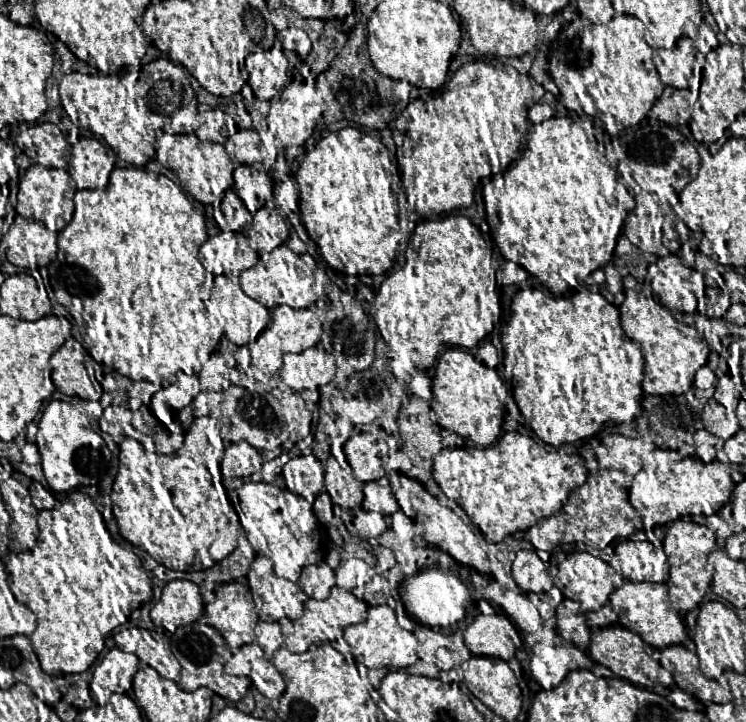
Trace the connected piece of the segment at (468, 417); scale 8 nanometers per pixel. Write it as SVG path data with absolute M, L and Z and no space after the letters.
M451 347L439 357L433 379L433 409L437 413L437 425L455 431L461 437L469 437L481 447L489 447L499 439L499 423L503 427L508 392L507 385L499 379L495 369L483 365L469 351Z

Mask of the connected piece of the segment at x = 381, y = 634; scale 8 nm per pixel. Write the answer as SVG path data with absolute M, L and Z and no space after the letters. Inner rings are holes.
M375 605L369 607L369 619L365 623L349 625L343 631L343 637L349 647L351 655L357 663L363 663L367 669L383 669L383 667L409 667L417 663L417 637L401 629L395 619L395 611L387 605Z

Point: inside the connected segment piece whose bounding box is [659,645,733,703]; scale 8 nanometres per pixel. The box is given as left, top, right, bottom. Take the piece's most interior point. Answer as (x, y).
(684, 666)

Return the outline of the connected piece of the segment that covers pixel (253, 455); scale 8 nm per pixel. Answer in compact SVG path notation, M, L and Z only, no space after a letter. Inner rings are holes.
M239 441L239 443L231 443L229 449L225 451L221 473L227 479L249 477L251 473L261 469L261 463L263 463L261 455L247 441Z

